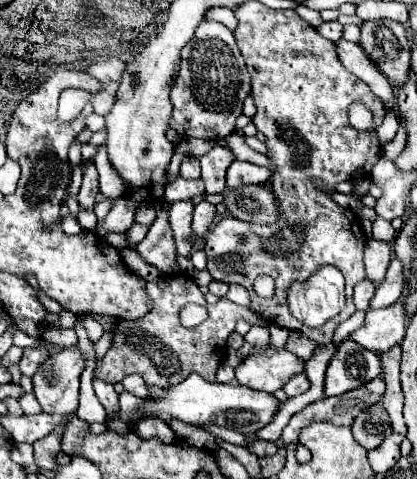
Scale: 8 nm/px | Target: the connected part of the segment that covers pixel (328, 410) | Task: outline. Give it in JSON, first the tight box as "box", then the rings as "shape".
{"box":[280,377,386,445],"shape":[[[378,377],[378,379],[372,379],[370,383],[366,383],[358,389],[352,389],[348,393],[320,399],[308,407],[304,407],[300,413],[296,413],[290,419],[290,423],[284,427],[280,441],[284,445],[296,443],[300,429],[308,427],[308,423],[312,423],[312,421],[328,421],[334,425],[350,427],[360,411],[382,401],[384,391],[386,391],[386,383],[382,377]]]}

